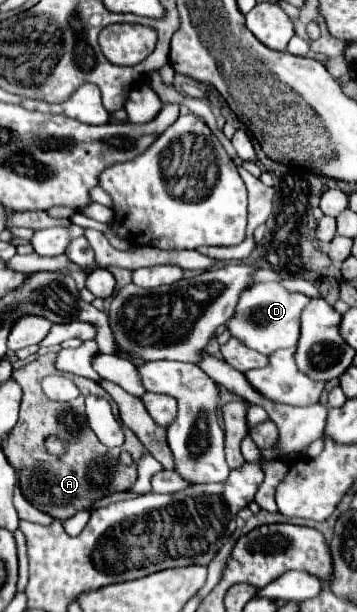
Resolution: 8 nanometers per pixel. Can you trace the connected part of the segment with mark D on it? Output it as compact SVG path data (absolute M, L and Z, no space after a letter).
M255 282L245 288L239 296L233 318L225 324L233 338L241 340L247 348L271 356L281 348L293 348L299 340L299 314L309 302L305 294L295 294L285 290L277 282Z

